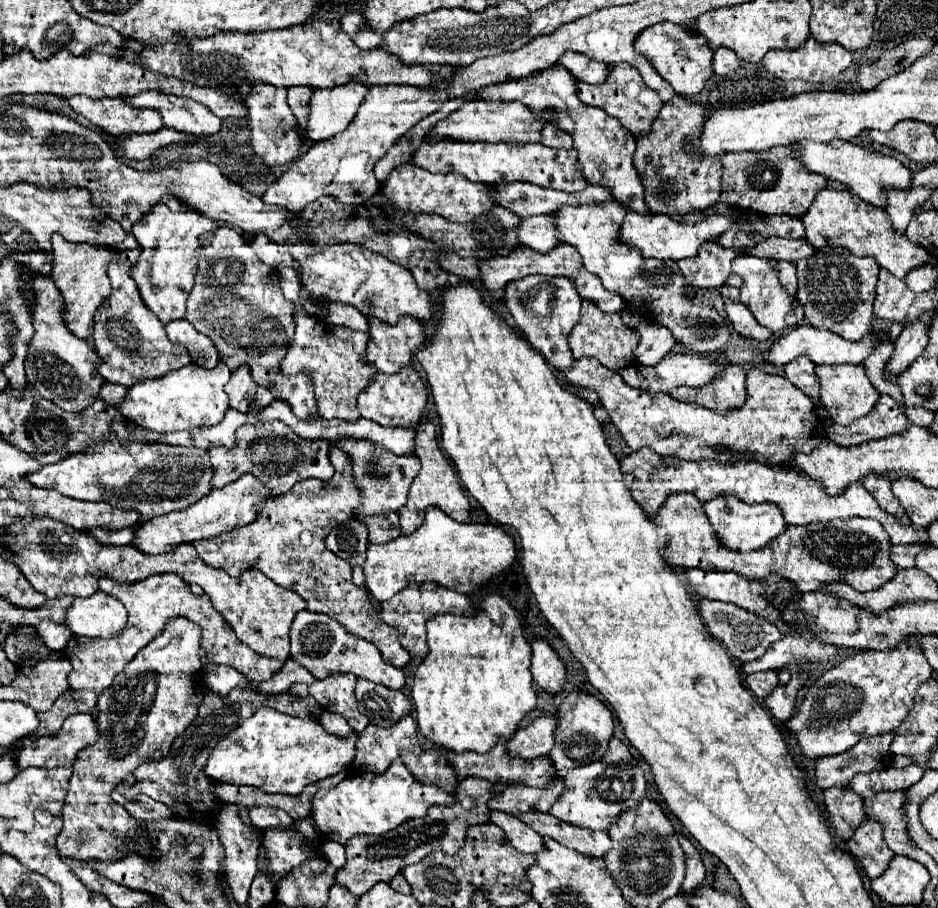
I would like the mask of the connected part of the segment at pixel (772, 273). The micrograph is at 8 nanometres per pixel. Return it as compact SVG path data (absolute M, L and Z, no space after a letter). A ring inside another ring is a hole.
M742 256L734 260L732 270L744 278L744 284L740 288L740 302L746 308L750 308L750 312L754 314L760 326L772 332L780 332L784 328L802 324L804 306L790 292L784 290L784 286L778 280L778 266L774 266L774 262L766 262L766 260L752 258L752 256Z

